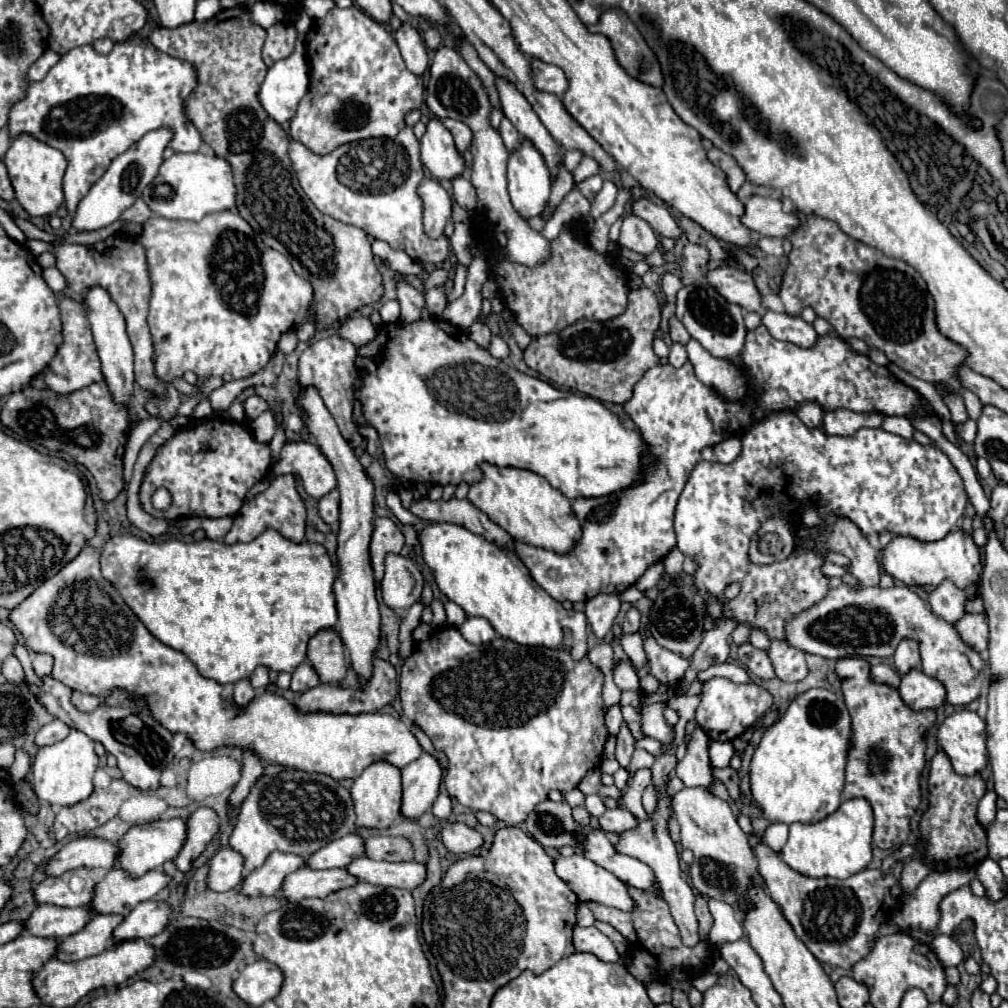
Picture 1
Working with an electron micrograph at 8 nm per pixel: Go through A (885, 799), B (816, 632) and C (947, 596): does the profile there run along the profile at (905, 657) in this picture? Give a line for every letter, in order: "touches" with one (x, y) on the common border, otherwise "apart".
A: apart
B: touches (918, 648)
C: apart

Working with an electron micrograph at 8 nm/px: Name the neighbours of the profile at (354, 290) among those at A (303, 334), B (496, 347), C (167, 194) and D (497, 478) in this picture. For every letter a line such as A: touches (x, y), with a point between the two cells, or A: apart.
A: touches (315, 325)
B: apart
C: touches (232, 174)
D: apart

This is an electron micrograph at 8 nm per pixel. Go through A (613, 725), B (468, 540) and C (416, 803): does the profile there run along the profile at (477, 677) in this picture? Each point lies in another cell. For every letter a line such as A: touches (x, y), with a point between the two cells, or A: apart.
A: touches (605, 723)
B: touches (542, 645)
C: touches (442, 777)

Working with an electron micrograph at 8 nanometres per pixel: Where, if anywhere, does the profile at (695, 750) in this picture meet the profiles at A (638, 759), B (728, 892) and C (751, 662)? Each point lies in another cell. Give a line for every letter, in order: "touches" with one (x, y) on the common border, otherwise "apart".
A: apart
B: touches (697, 786)
C: apart

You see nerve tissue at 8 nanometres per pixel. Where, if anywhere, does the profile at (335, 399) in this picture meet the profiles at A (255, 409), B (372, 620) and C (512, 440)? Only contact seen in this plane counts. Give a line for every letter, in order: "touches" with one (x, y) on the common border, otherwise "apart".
A: apart
B: touches (330, 414)
C: touches (356, 359)

